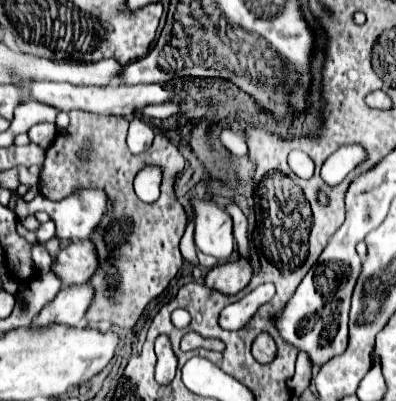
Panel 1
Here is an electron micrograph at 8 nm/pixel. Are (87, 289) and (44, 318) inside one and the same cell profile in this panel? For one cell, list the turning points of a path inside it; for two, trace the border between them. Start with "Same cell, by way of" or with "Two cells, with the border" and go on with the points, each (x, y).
Same cell, by way of (65, 303)

